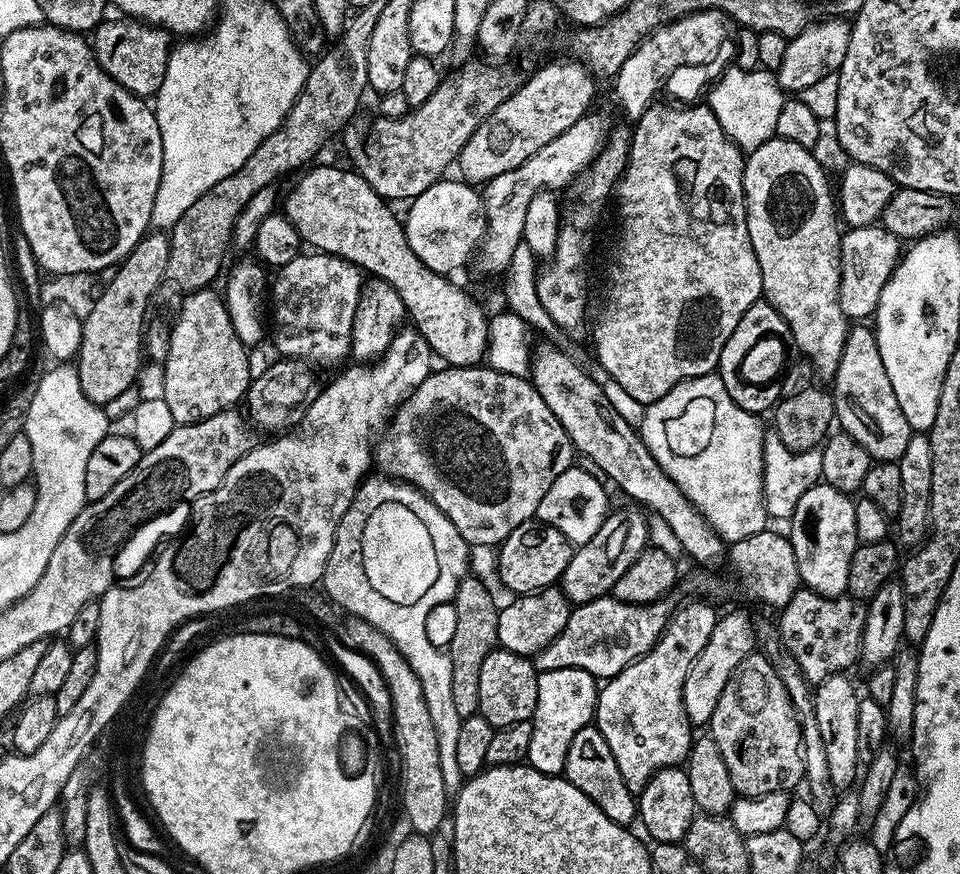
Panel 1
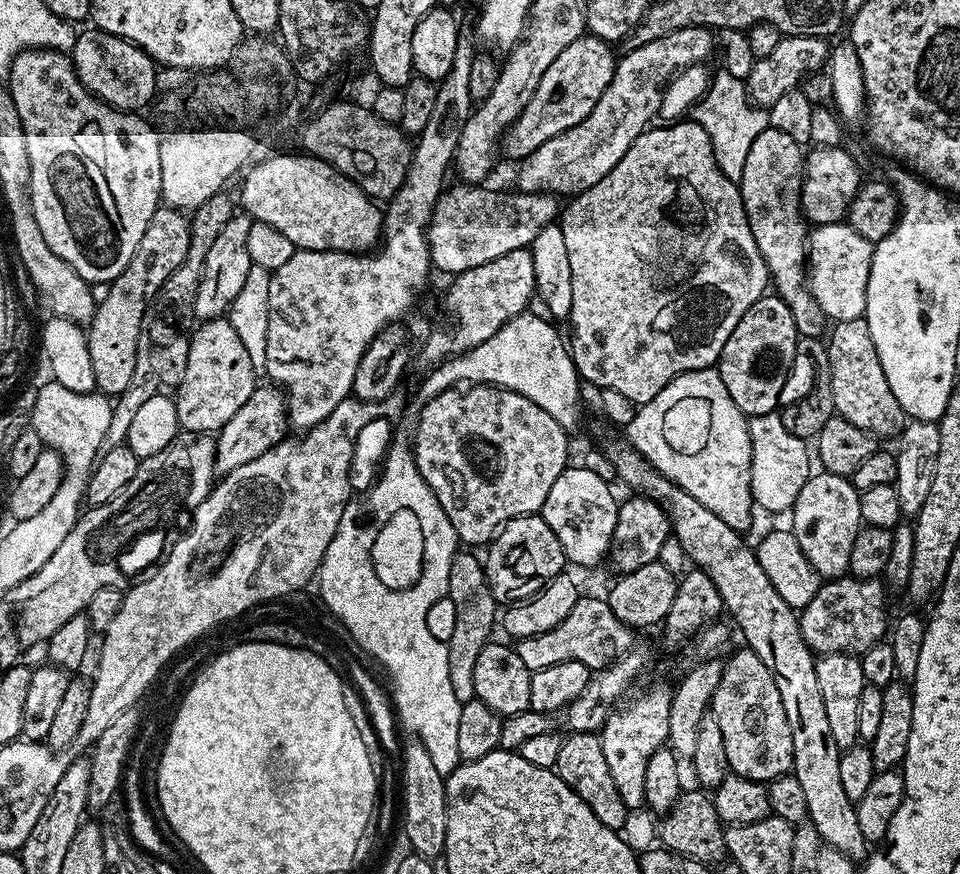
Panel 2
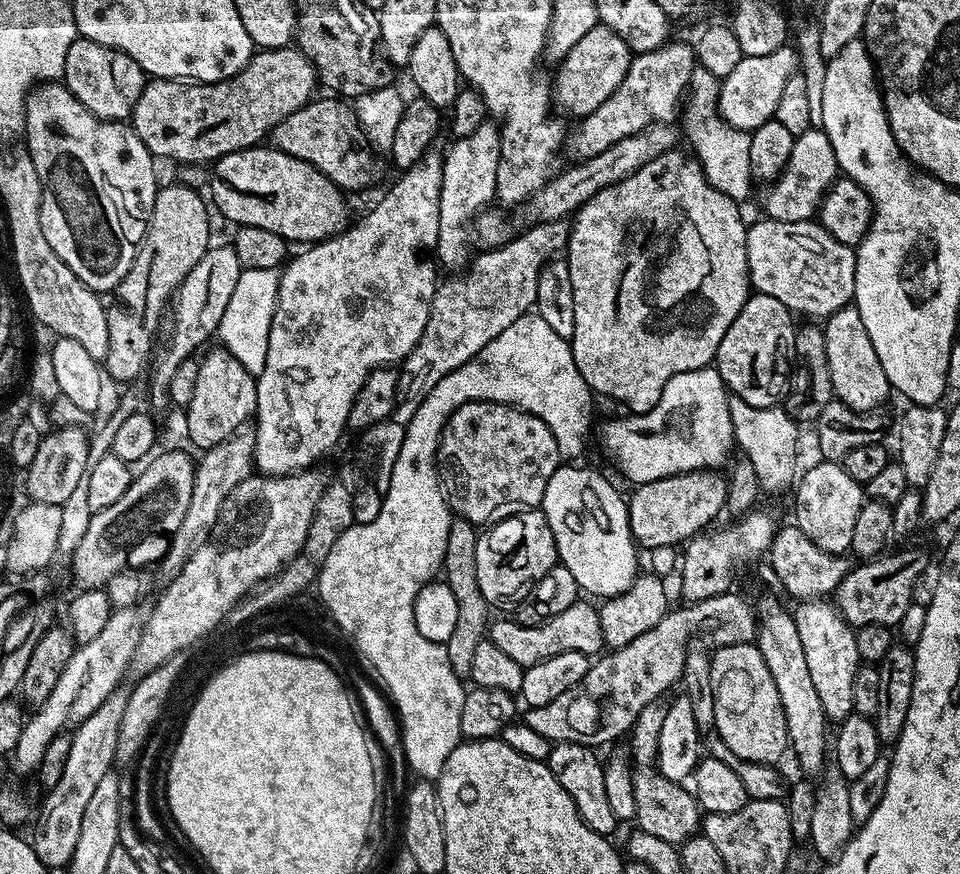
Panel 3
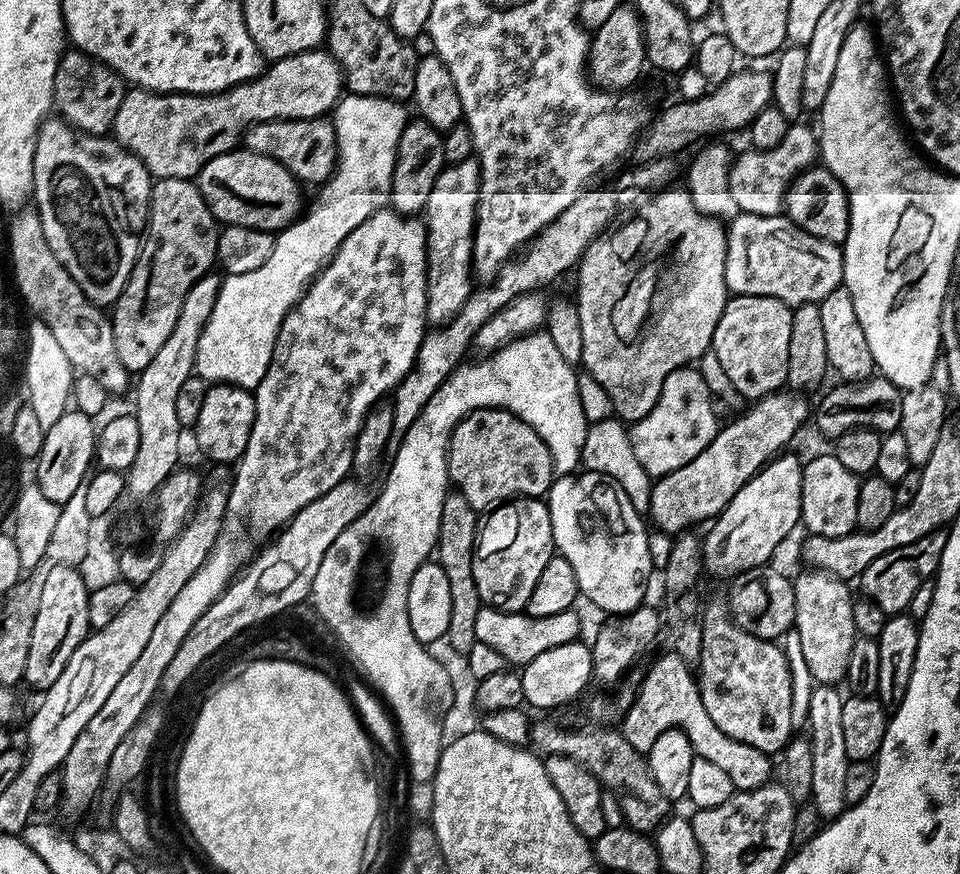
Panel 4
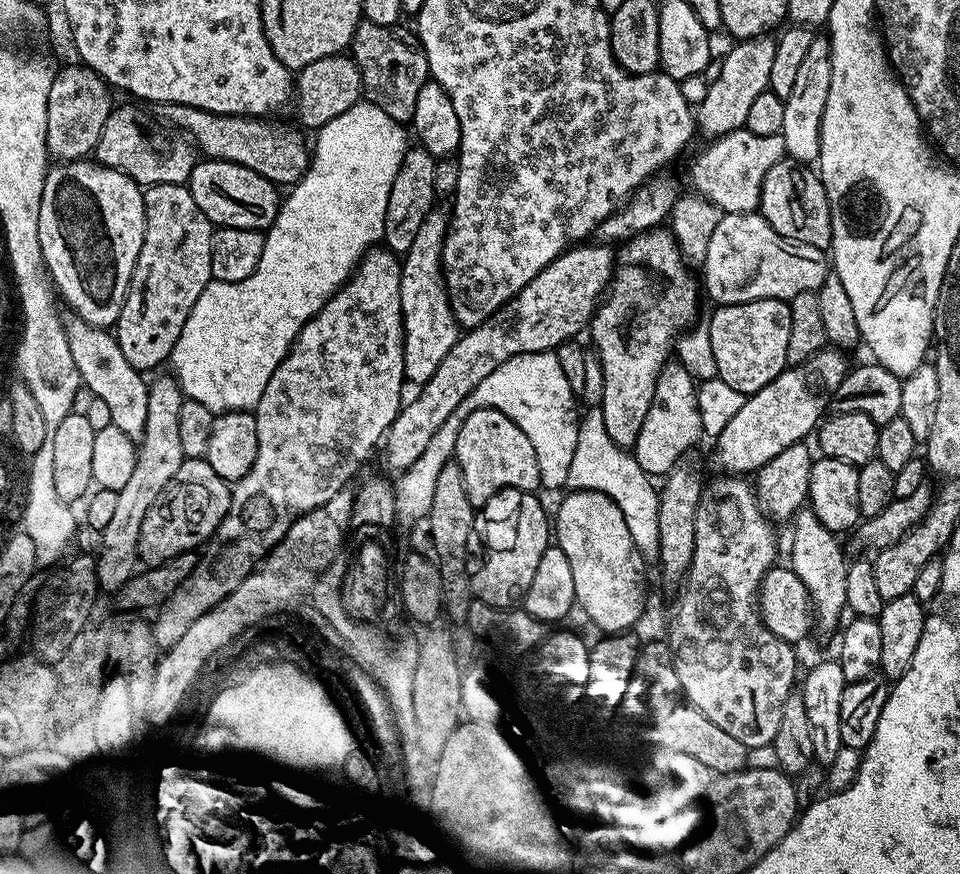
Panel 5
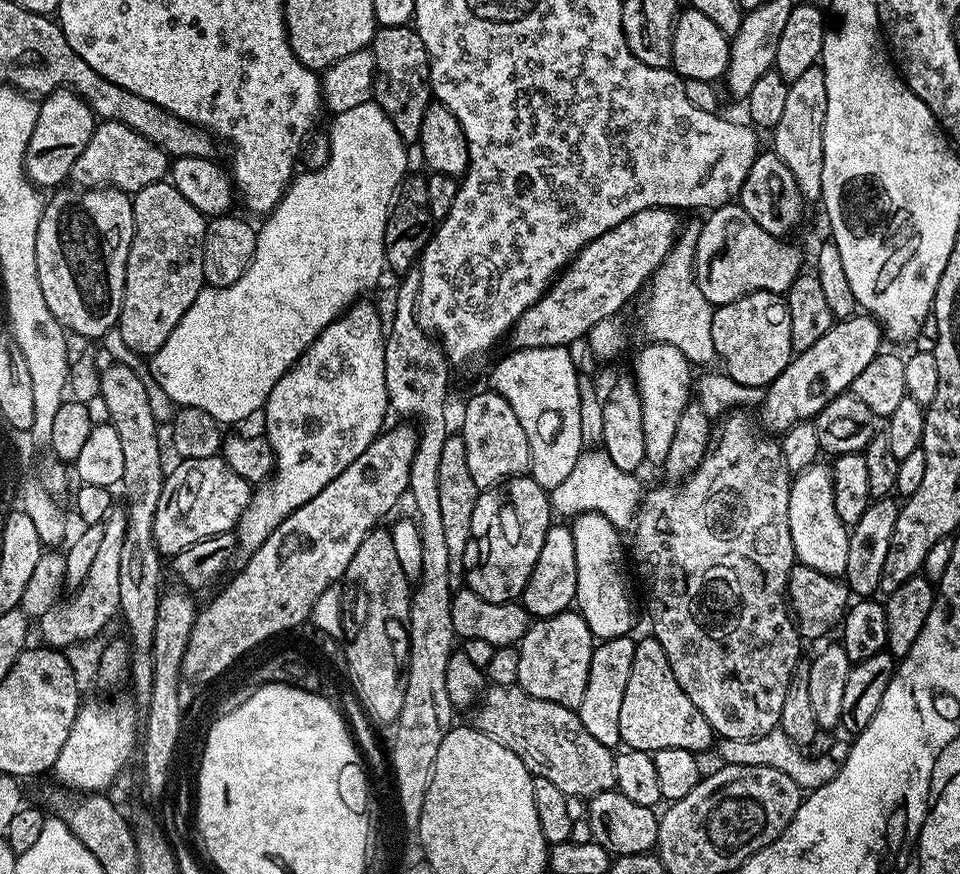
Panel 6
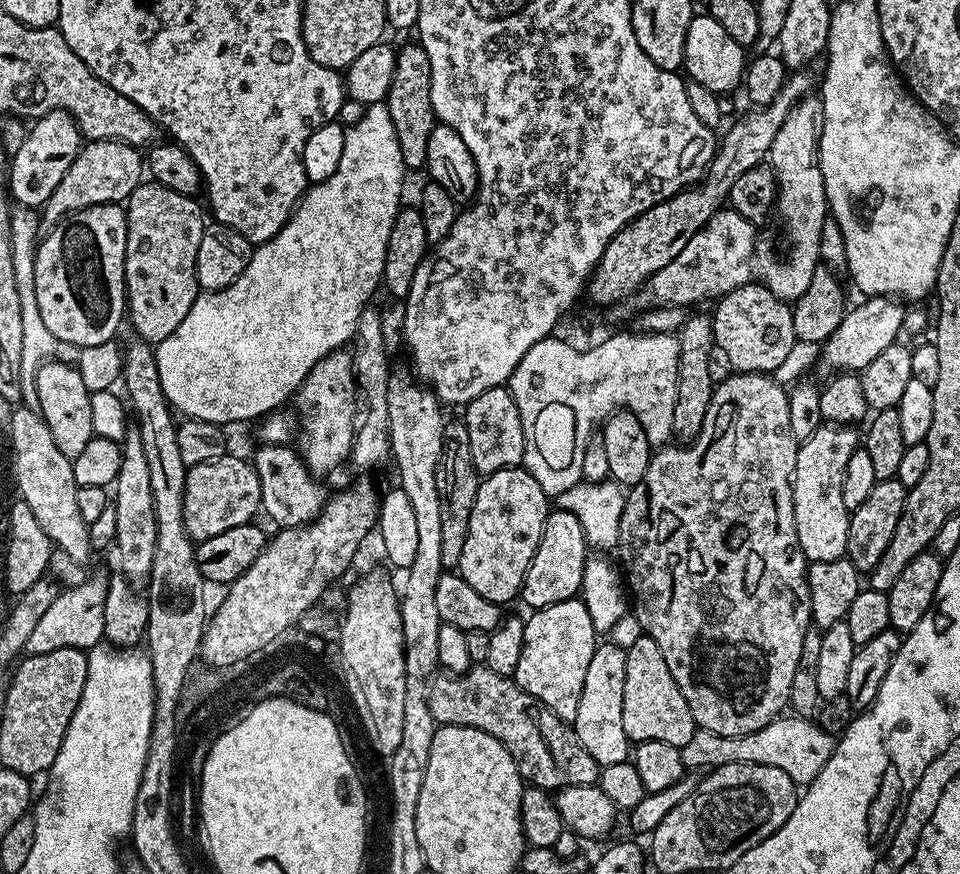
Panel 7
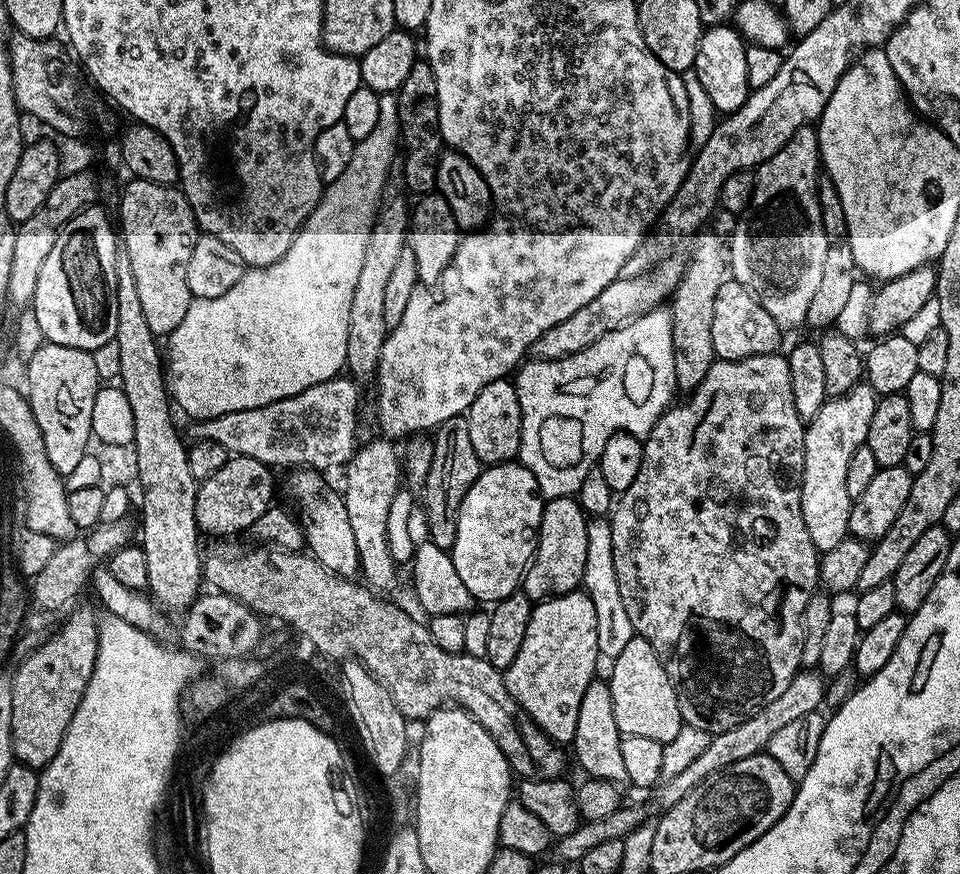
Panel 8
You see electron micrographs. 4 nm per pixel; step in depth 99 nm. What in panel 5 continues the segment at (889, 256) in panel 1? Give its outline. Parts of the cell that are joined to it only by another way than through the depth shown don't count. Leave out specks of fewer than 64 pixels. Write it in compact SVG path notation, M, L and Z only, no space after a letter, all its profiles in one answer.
M726 212L710 237L706 248L706 258L702 265L702 288L713 300L713 305L741 304L755 300L792 300L803 292L815 292L830 274L830 260L825 249L806 246L806 242L794 242L790 238L782 238L770 222L754 212Z

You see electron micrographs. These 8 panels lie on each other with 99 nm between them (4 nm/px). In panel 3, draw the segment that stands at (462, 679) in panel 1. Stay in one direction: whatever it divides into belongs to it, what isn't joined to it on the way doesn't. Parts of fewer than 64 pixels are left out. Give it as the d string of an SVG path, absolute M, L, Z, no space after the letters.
M453 519L450 534L446 538L446 554L442 565L442 576L454 590L454 598L458 601L458 618L454 625L454 634L450 634L448 643L448 657L450 666L457 676L464 678L469 675L474 650L478 644L486 639L490 623L490 606L486 598L482 598L482 590L478 590L478 572L476 570L476 542L478 539L477 525L469 520Z

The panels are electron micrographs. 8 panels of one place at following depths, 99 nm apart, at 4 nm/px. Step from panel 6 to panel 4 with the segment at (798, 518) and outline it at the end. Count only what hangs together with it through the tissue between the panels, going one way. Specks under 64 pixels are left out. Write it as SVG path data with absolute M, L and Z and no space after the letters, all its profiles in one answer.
M804 570L794 580L794 637L804 668L816 684L839 685L847 674L847 662L858 637L854 626L854 595L847 583L829 572Z

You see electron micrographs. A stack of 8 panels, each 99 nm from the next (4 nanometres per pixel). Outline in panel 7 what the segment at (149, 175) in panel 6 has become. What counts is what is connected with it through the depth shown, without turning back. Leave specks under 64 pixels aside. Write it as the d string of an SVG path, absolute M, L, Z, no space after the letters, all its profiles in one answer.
M90 140L76 153L70 170L45 202L40 216L41 229L52 228L70 212L99 204L120 204L145 179L146 164L141 153L120 140Z

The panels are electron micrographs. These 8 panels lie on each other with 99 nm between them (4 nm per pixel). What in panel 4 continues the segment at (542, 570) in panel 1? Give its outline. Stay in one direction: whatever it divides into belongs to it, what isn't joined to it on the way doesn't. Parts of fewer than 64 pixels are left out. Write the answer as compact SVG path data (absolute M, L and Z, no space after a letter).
M513 498L497 504L483 517L476 537L476 553L472 556L474 566L474 586L478 586L481 601L487 607L500 612L522 612L528 607L528 599L538 582L546 562L554 554L552 523L547 503L540 498Z

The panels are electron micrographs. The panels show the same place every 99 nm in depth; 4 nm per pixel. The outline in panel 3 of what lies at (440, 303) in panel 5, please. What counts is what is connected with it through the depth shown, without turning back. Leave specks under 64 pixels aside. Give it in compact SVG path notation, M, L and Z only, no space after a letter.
M486 122L461 140L451 141L452 149L443 153L442 190L438 214L438 242L435 259L441 265L463 270L470 263L468 243L474 240L474 221L486 206L496 200L498 162L500 161L500 129L495 123Z

